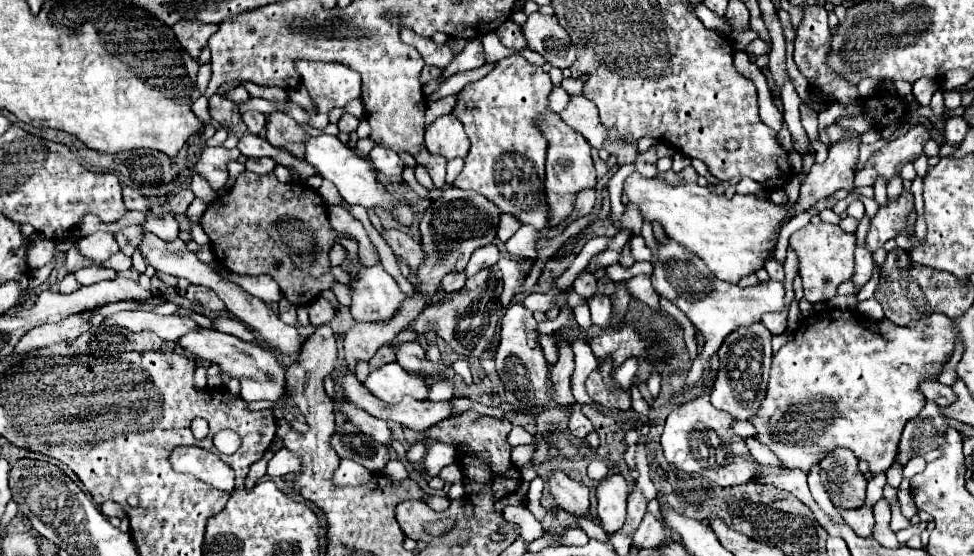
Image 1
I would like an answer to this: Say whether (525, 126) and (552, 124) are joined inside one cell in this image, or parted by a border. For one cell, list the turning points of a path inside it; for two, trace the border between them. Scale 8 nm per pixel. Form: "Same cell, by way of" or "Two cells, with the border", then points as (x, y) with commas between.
Two cells, with the border (547, 205), (544, 179), (546, 178), (548, 142), (543, 136), (539, 120), (552, 113)

